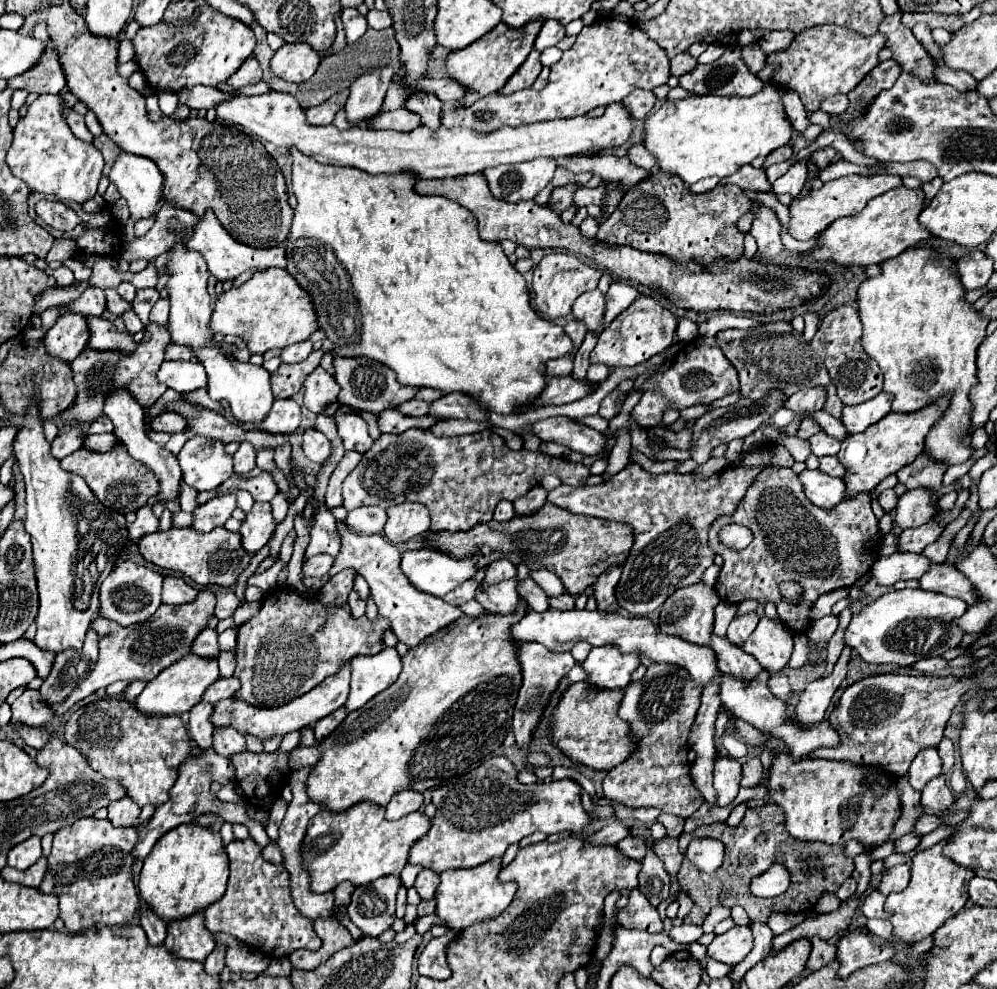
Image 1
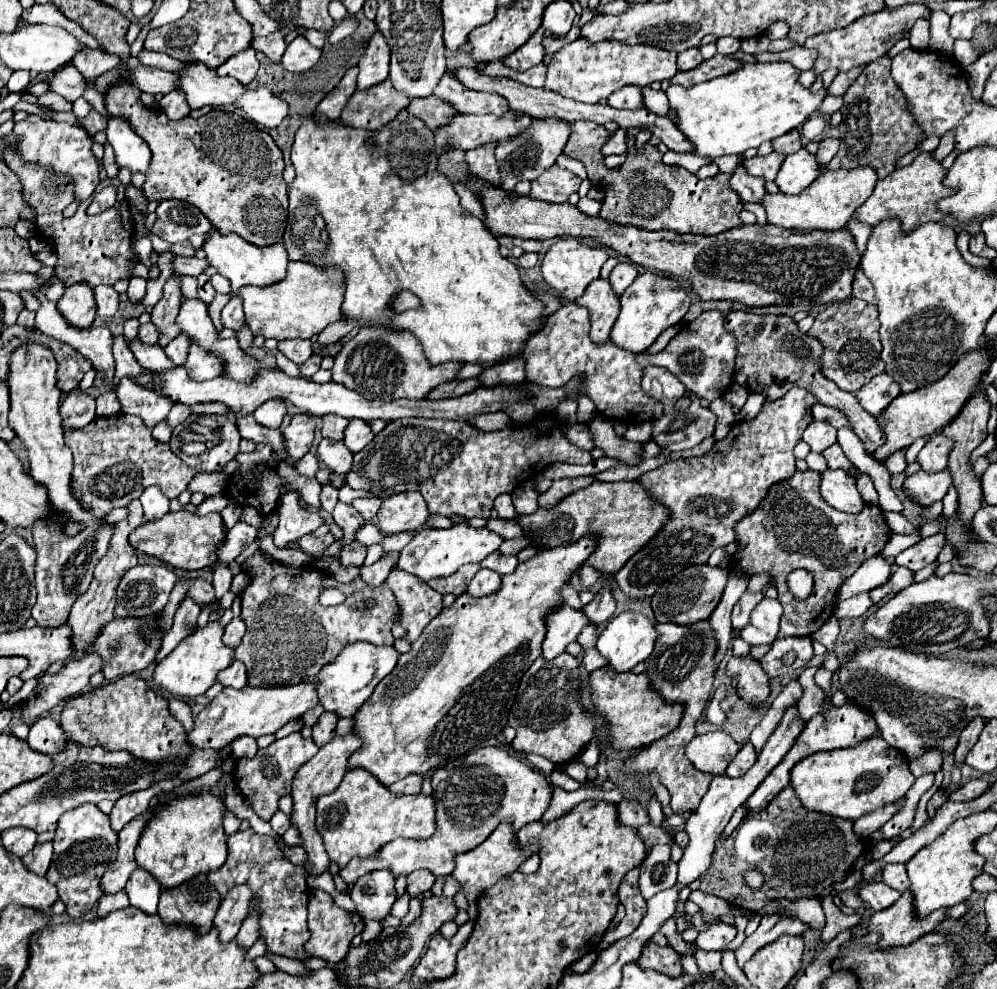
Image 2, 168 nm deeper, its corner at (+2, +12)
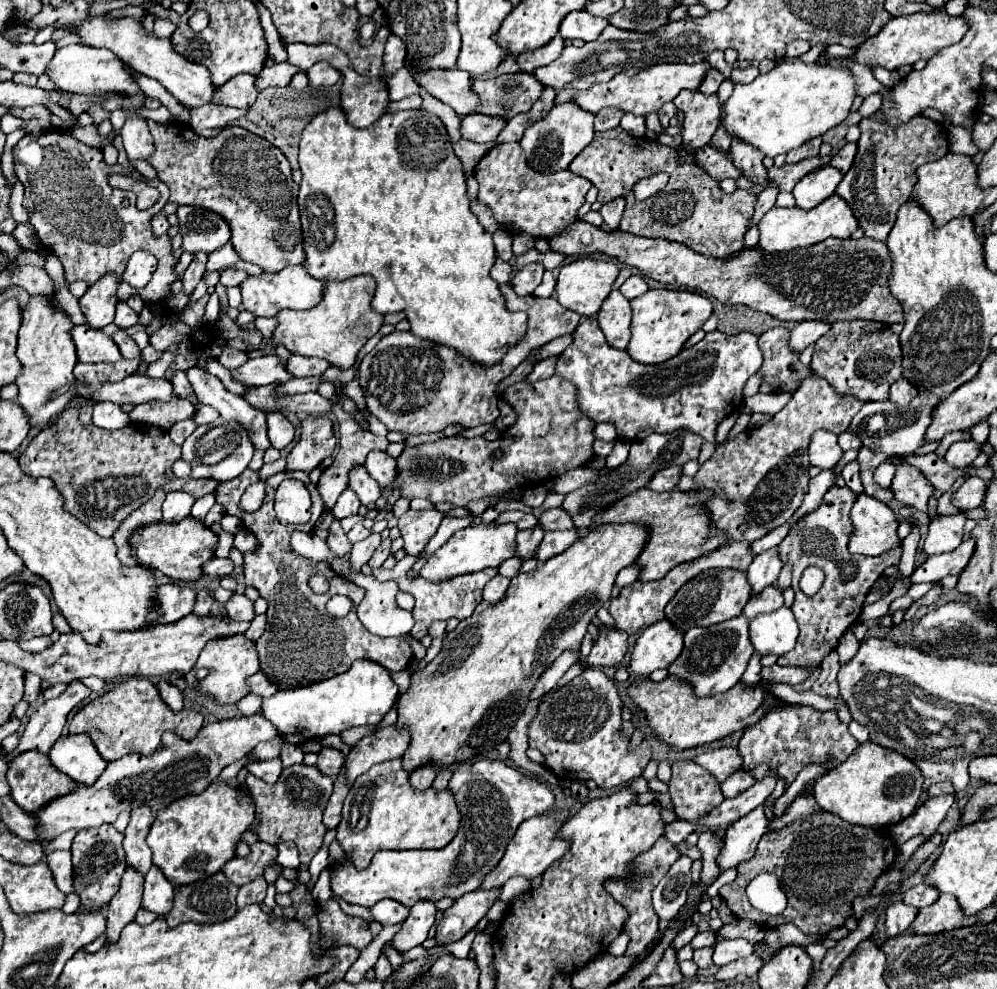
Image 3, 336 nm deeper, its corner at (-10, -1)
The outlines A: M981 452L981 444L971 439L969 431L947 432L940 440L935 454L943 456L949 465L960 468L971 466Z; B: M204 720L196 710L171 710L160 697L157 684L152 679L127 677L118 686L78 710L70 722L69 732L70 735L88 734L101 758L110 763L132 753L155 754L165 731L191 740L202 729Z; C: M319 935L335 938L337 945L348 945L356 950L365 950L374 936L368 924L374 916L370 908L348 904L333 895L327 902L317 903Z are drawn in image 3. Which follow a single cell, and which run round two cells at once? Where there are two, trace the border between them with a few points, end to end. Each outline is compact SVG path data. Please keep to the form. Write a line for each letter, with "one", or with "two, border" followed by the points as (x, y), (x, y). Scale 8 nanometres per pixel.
A: two, border (970, 439), (955, 441), (946, 450), (944, 456)
B: one
C: two, border (333, 899), (343, 911), (349, 915), (358, 915), (367, 924)

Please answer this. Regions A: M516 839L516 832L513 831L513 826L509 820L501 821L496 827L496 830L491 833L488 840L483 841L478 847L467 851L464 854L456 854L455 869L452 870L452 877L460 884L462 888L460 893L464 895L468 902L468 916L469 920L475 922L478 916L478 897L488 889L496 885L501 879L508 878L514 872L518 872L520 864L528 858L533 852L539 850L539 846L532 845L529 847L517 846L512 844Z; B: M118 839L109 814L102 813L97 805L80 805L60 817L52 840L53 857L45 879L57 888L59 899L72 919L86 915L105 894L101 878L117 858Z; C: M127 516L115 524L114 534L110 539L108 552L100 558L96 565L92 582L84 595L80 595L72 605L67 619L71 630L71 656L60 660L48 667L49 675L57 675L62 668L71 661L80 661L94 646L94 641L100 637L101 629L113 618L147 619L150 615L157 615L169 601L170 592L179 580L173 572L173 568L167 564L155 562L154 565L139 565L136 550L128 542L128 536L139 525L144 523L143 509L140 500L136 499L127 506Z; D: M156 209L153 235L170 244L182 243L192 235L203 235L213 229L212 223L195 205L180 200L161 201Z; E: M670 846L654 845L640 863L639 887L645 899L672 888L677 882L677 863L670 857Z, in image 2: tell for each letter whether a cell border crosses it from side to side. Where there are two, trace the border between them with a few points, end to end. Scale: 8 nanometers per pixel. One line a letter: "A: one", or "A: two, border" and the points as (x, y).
A: one
B: one
C: two, border (137, 564), (133, 565), (119, 579), (115, 588), (114, 617)
D: one
E: one

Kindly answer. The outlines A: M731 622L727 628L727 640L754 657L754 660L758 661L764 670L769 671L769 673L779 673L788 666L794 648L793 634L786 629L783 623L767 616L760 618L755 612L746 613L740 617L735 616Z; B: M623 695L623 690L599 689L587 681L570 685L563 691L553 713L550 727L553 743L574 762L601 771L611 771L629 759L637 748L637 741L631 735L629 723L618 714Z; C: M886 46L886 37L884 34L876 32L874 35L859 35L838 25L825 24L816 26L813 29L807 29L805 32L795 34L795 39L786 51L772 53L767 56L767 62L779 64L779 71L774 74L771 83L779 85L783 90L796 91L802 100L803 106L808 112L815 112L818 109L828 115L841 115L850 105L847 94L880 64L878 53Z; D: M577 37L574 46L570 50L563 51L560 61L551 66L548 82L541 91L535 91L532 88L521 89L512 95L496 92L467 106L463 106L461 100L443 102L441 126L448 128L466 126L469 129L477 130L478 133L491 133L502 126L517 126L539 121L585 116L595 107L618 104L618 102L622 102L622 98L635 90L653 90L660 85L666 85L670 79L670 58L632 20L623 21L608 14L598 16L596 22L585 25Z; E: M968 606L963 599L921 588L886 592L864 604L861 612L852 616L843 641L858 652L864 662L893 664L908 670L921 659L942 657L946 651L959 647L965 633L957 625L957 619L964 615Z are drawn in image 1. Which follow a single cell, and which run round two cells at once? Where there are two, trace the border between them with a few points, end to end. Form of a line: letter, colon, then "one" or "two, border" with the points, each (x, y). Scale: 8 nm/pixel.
A: two, border (760, 618), (754, 631), (741, 646)
B: one
C: two, border (846, 94), (837, 92), (829, 96), (819, 105), (819, 108)
D: one
E: one

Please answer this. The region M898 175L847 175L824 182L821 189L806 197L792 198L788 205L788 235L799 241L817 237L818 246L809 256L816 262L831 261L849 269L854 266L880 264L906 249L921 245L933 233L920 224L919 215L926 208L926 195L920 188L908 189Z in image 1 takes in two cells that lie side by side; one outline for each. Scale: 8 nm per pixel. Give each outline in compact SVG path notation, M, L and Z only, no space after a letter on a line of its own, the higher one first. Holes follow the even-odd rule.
M889 173L873 174L871 177L852 174L834 179L834 181L824 182L821 189L811 190L811 193L806 194L806 197L792 198L792 202L788 205L790 211L788 235L799 241L809 241L809 239L823 233L829 228L829 225L841 217L856 215L856 213L863 211L868 201L899 188L903 185L902 182L900 176Z
M905 185L878 195L868 201L866 208L856 215L841 217L817 236L818 246L809 256L816 262L831 261L849 269L854 266L880 264L900 255L906 249L921 245L933 233L920 224L919 215L926 208L926 195L920 188L908 189Z

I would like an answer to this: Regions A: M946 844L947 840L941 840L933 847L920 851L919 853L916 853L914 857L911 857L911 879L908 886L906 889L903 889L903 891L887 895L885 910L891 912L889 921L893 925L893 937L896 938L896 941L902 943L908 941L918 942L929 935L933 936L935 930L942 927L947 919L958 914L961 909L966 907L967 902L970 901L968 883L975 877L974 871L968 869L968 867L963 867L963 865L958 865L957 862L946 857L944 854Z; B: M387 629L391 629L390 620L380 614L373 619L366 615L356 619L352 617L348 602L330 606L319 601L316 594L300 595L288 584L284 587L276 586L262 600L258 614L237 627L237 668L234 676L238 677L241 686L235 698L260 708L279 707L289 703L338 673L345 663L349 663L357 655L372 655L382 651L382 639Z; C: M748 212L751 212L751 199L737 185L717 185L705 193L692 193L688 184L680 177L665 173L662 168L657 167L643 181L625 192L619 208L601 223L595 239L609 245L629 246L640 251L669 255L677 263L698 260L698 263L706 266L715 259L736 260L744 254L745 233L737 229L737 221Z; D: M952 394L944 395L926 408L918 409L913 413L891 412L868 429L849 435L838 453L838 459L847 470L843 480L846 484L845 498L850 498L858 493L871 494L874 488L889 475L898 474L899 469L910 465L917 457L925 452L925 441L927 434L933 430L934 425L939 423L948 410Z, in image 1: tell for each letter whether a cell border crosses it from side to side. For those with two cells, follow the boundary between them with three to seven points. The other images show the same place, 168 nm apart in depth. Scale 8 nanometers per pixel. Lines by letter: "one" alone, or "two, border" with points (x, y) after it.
A: one
B: one
C: one
D: one

